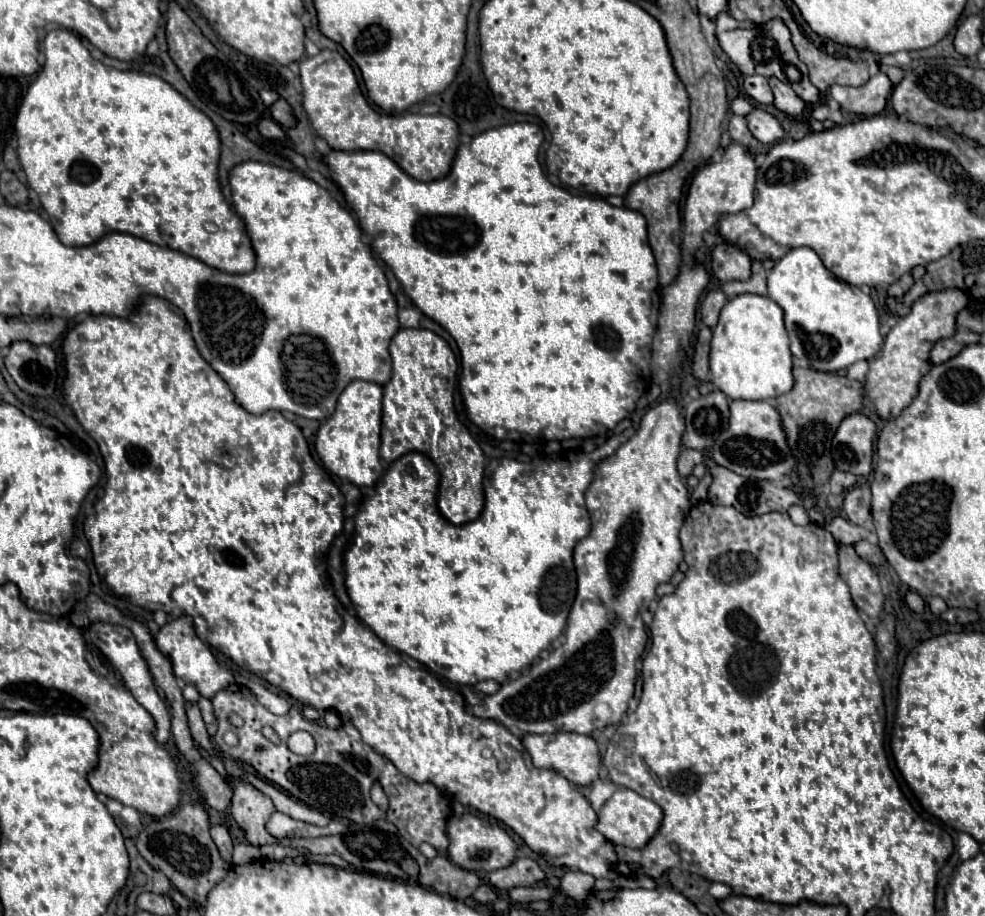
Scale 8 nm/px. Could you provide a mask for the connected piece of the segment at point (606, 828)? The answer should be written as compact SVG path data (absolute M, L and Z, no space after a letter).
M623 789L623 791L617 791L605 803L605 807L599 811L599 823L595 829L605 839L609 839L613 845L625 845L631 849L641 849L651 841L651 837L655 837L655 833L661 827L661 821L663 821L663 809L659 805L655 805L655 801L641 797L639 793L635 793L631 789Z

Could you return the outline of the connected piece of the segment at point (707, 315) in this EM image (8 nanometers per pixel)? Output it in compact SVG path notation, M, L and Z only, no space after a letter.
M713 289L705 295L703 303L701 303L701 321L707 325L707 327L715 327L717 321L719 321L719 313L723 309L723 305L727 303L727 295L721 291L721 289Z

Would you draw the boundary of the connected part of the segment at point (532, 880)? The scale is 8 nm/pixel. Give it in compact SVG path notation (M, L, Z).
M515 859L513 865L505 869L497 869L489 873L489 883L497 889L513 889L513 887L531 887L545 879L543 869L533 859Z

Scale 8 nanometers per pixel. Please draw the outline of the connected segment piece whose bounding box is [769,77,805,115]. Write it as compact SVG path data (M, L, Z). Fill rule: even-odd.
M771 77L769 87L771 87L773 95L775 95L775 107L777 109L781 109L781 111L785 111L789 115L799 115L803 111L805 103L795 95L795 91L787 83Z

